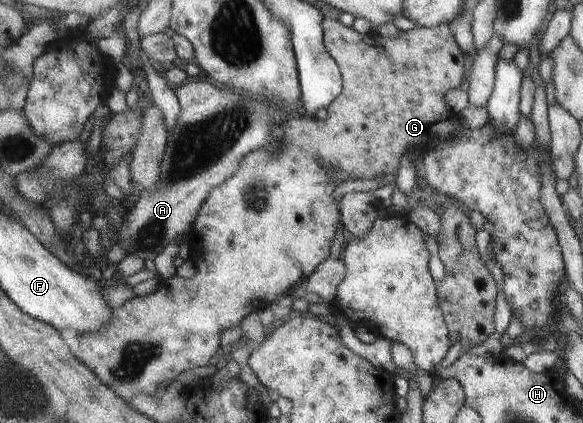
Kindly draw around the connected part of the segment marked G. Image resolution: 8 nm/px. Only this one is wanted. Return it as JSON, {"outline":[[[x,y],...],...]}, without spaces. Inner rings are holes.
{"outline":[[[327,17],[323,20],[323,29],[325,47],[329,55],[339,64],[344,79],[343,93],[331,103],[327,110],[327,117],[314,120],[301,115],[300,117],[289,119],[289,121],[274,124],[271,141],[265,147],[249,153],[243,159],[241,169],[231,179],[227,179],[225,183],[222,183],[219,187],[215,187],[211,191],[209,197],[207,197],[207,201],[203,203],[201,209],[199,209],[199,213],[197,213],[198,217],[194,221],[190,234],[191,240],[189,245],[192,249],[192,255],[196,257],[199,269],[193,279],[181,278],[175,273],[170,278],[161,282],[159,291],[145,296],[137,296],[135,299],[130,299],[125,305],[114,310],[113,325],[109,325],[109,329],[99,329],[97,333],[85,333],[85,335],[78,336],[79,346],[77,356],[104,381],[105,385],[113,389],[126,402],[131,401],[137,393],[153,396],[159,391],[161,383],[170,383],[175,381],[185,371],[197,367],[205,367],[213,363],[215,355],[217,355],[217,351],[221,347],[221,333],[225,329],[237,327],[237,325],[241,325],[243,317],[247,317],[249,313],[261,313],[273,301],[281,301],[281,297],[285,297],[288,294],[293,295],[293,289],[297,289],[297,286],[302,286],[304,281],[307,281],[317,271],[317,267],[323,261],[329,259],[329,248],[333,243],[337,229],[341,227],[342,232],[347,236],[343,213],[341,213],[341,201],[335,201],[333,198],[333,191],[341,183],[341,180],[336,179],[335,182],[335,179],[327,174],[329,170],[337,173],[344,172],[347,176],[351,174],[354,178],[358,179],[377,179],[377,177],[383,177],[383,175],[397,174],[399,167],[401,167],[401,159],[409,151],[415,151],[417,165],[420,167],[420,173],[417,175],[416,183],[418,187],[421,187],[425,183],[423,167],[421,167],[424,163],[425,153],[429,153],[437,145],[445,145],[447,141],[453,141],[453,139],[461,137],[461,133],[463,133],[461,121],[456,119],[456,114],[443,100],[443,95],[447,91],[461,89],[461,79],[463,79],[463,55],[461,55],[460,45],[457,43],[450,24],[440,25],[435,28],[422,28],[418,26],[412,30],[401,31],[397,37],[386,38],[378,32],[358,33],[355,29],[346,27],[343,23],[340,23],[339,20]],[[277,142],[280,142],[280,146],[279,150],[275,151],[273,149],[275,145],[272,144]]]}

